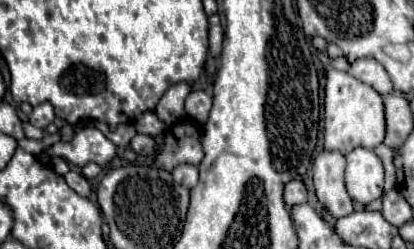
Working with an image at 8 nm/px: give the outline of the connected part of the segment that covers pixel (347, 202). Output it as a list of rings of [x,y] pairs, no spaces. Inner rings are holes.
[[[319,152],[313,160],[313,186],[317,200],[335,218],[349,216],[353,212],[353,200],[345,190],[343,170],[345,156],[341,152]]]

